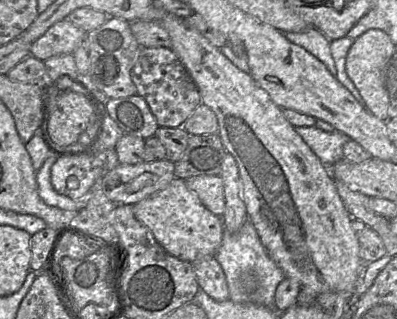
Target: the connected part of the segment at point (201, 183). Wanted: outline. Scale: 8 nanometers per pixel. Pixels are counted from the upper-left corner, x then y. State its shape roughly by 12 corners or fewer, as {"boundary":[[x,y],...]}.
{"boundary":[[220,176],[185,180],[216,216],[225,211],[224,182]]}

